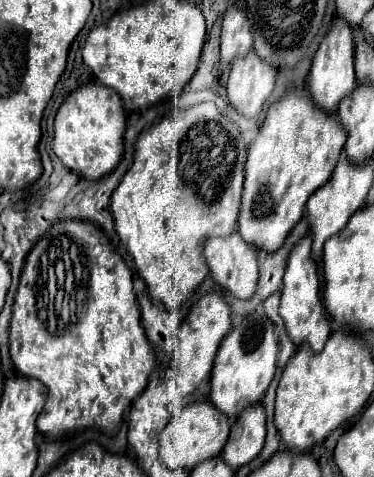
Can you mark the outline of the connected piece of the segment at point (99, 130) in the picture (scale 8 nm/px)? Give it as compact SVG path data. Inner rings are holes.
M86 83L72 91L60 105L54 119L52 151L74 173L86 179L108 175L122 157L122 135L126 129L126 113L120 97L98 83Z

